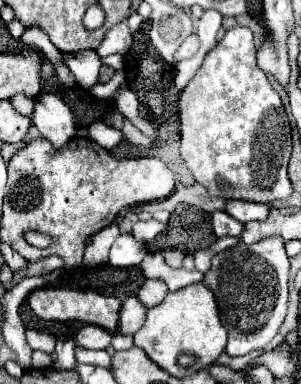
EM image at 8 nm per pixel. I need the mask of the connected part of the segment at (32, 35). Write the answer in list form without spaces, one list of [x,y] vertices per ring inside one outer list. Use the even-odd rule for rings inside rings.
[[[29,26],[25,28],[23,36],[21,36],[23,44],[27,44],[29,48],[39,48],[39,52],[49,60],[49,62],[57,62],[61,60],[61,52],[51,44],[49,36],[45,34],[45,30],[41,26]]]

